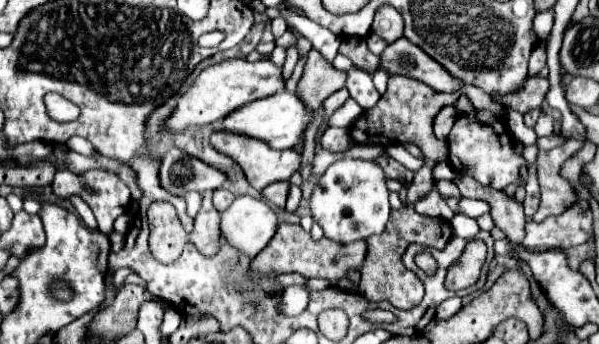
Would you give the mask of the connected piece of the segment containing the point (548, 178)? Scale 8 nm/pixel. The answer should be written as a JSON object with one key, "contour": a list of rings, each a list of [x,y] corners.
{"contour":[[[565,141],[561,147],[548,151],[539,151],[537,167],[539,167],[540,205],[532,216],[535,223],[545,221],[549,215],[561,215],[569,205],[577,201],[573,187],[561,179],[559,169],[567,157],[571,157],[583,143]]]}

